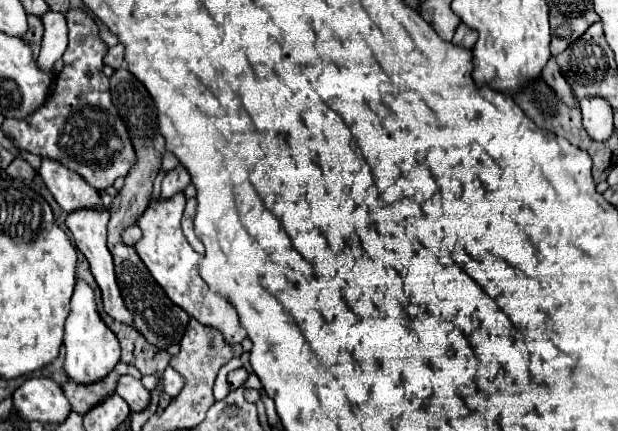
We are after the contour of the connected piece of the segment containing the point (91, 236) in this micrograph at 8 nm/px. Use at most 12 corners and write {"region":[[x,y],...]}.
{"region":[[109,214],[67,216],[101,288],[105,314],[133,326],[107,248]]}

